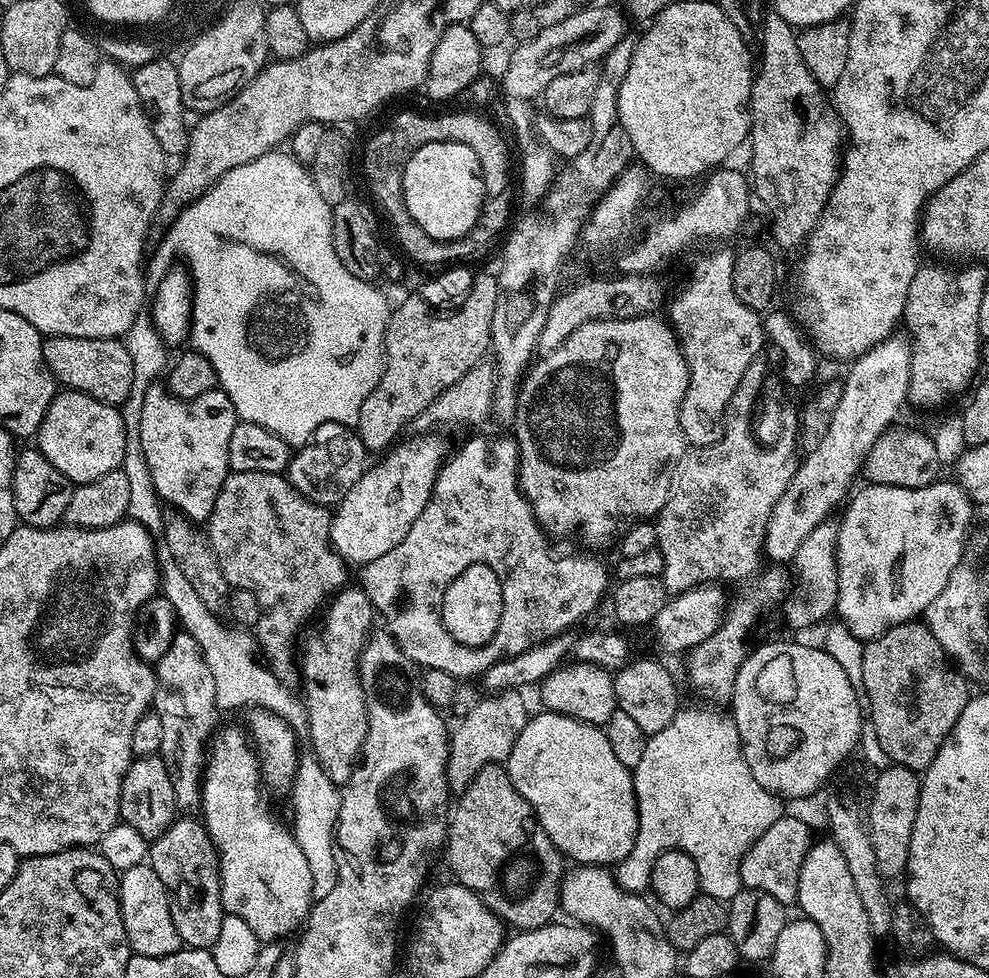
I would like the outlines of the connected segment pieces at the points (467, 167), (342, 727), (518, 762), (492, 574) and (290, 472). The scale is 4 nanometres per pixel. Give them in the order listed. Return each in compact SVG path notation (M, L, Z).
M430 140L416 152L404 167L404 197L406 206L422 226L422 230L435 240L460 240L471 230L482 215L486 203L484 179L480 173L480 160L458 142Z
M345 586L336 593L334 599L327 605L326 611L323 613L324 625L320 628L320 636L312 636L308 640L308 645L304 648L304 657L299 657L298 660L298 672L302 677L302 684L304 680L304 692L303 702L304 708L308 711L308 727L306 729L307 735L310 734L312 738L311 751L314 753L316 761L321 764L326 770L326 774L330 774L330 778L338 786L347 785L348 779L352 776L353 768L357 767L358 761L361 759L364 751L364 739L368 733L368 707L366 706L366 698L364 697L364 691L362 690L362 682L360 681L360 655L362 650L368 644L368 638L373 631L374 625L372 625L372 616L374 617L374 609L372 606L372 599L364 592L363 587Z
M540 710L537 716L535 713L529 719L522 734L518 734L518 742L514 742L514 750L510 750L506 767L518 794L522 794L536 811L542 830L546 830L554 846L569 861L576 860L572 862L580 866L615 866L628 857L630 850L634 850L638 806L632 774L629 768L618 762L603 727Z
M472 563L444 591L440 617L446 630L462 647L480 648L494 636L501 621L502 606L503 592L497 572L486 563Z
M326 422L318 426L311 440L291 457L286 475L294 488L308 500L335 506L342 498L346 498L346 494L350 494L350 486L362 478L369 466L370 453L362 442L359 431L347 424Z

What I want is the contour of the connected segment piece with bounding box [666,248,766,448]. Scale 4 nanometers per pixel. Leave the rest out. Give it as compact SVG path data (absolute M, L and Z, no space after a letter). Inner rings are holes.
M720 248L717 252L708 252L692 268L688 281L680 288L676 297L671 297L667 305L666 319L680 339L680 349L686 358L688 367L688 385L680 407L680 421L684 438L692 448L705 448L718 438L722 438L724 425L730 406L730 398L738 390L742 382L742 374L746 374L746 366L750 366L761 355L760 347L765 347L766 333L761 313L750 310L738 294L734 294L734 274L732 273L733 249Z

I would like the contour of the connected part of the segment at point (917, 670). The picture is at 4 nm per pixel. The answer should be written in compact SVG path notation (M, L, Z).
M919 619L899 623L865 643L860 684L866 697L870 730L878 738L878 746L886 750L891 763L906 766L917 774L924 773L934 762L934 754L938 754L950 730L954 730L958 714L962 714L970 699L967 677L950 663L941 643Z

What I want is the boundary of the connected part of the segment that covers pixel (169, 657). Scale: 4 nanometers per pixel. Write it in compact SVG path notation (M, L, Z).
M177 631L170 650L155 661L156 693L152 695L152 708L162 721L162 746L158 755L164 759L174 782L174 802L180 814L201 811L204 766L208 763L210 741L217 731L216 690L214 677L203 657L202 648L191 634Z

